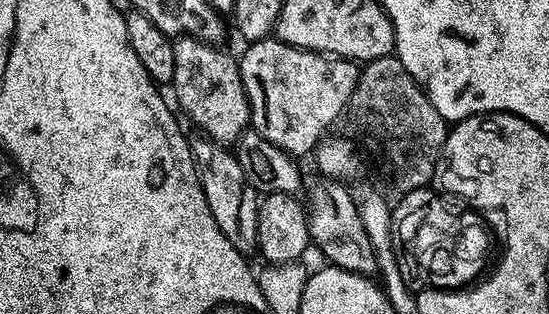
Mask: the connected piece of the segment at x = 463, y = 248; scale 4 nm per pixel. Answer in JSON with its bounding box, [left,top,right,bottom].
[413,211,489,291]

